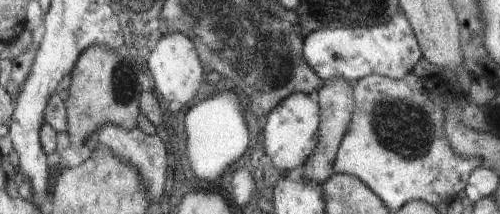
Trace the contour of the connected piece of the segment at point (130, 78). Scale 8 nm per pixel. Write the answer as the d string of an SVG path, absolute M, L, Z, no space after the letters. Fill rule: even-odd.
M132 43L122 49L107 49L105 45L89 48L76 61L71 72L68 89L67 133L71 146L83 144L86 137L93 135L104 125L121 125L123 129L137 128L140 112L141 76L149 74L145 53L137 50Z

